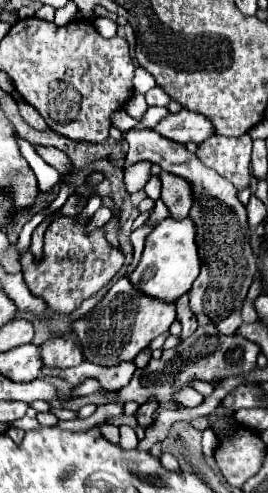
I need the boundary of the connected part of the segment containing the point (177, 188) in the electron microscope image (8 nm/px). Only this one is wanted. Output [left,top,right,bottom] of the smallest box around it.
[160,172,192,220]

